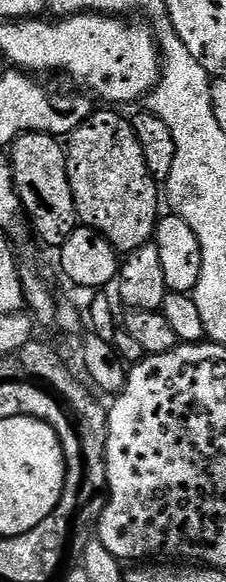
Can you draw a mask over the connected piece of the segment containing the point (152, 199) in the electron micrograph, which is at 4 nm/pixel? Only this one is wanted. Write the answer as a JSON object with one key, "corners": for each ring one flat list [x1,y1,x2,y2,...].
{"corners":[[94,111,93,115,87,117,68,137,65,158,67,174,71,182,71,194,75,198,78,221,101,235,118,253,128,254,154,239,159,219,159,184,151,178,143,162,143,146,139,146,139,138,135,138,132,123,117,113,120,111,105,111,109,112]]}

